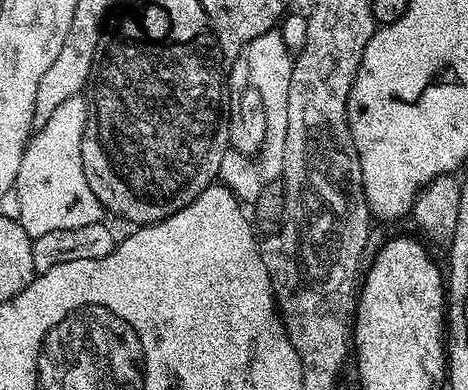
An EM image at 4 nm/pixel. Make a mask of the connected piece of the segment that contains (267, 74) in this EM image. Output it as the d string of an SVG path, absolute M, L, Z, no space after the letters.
M280 31L259 34L259 38L249 41L243 49L247 58L247 70L251 70L251 82L259 90L259 99L267 110L267 138L255 158L232 150L226 152L217 171L220 183L231 190L231 194L242 205L252 206L263 194L263 186L273 180L281 180L283 170L283 146L287 142L287 94L291 94L291 74L293 73L294 53L289 52Z

